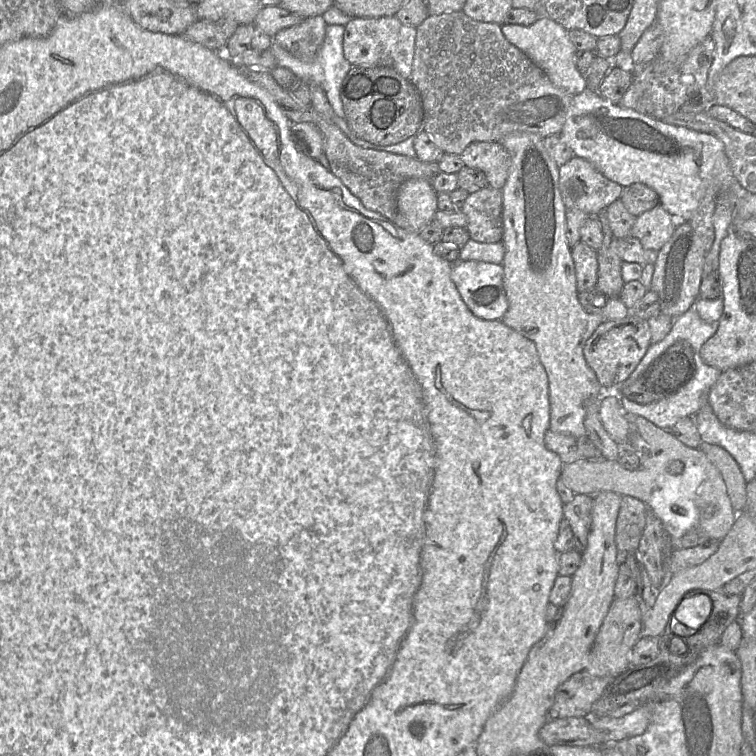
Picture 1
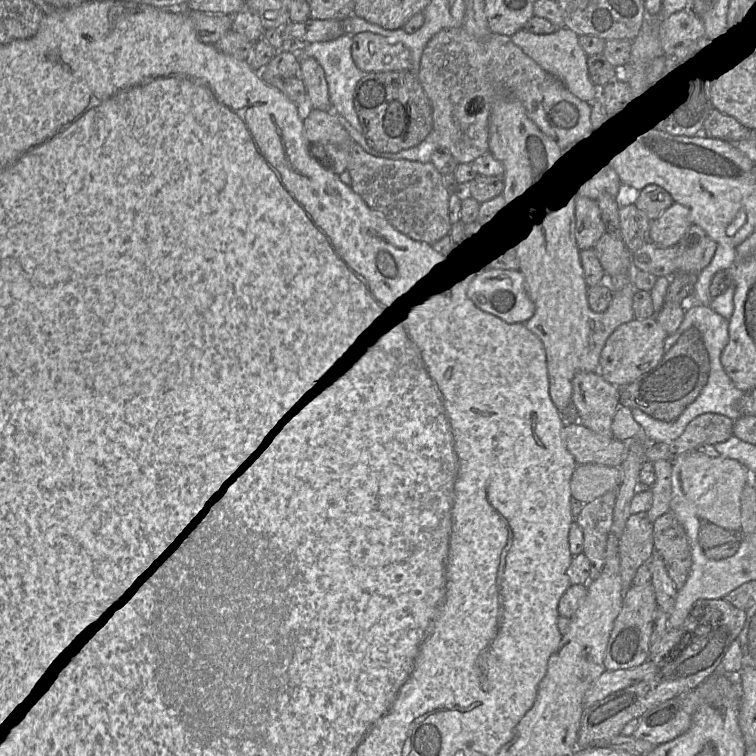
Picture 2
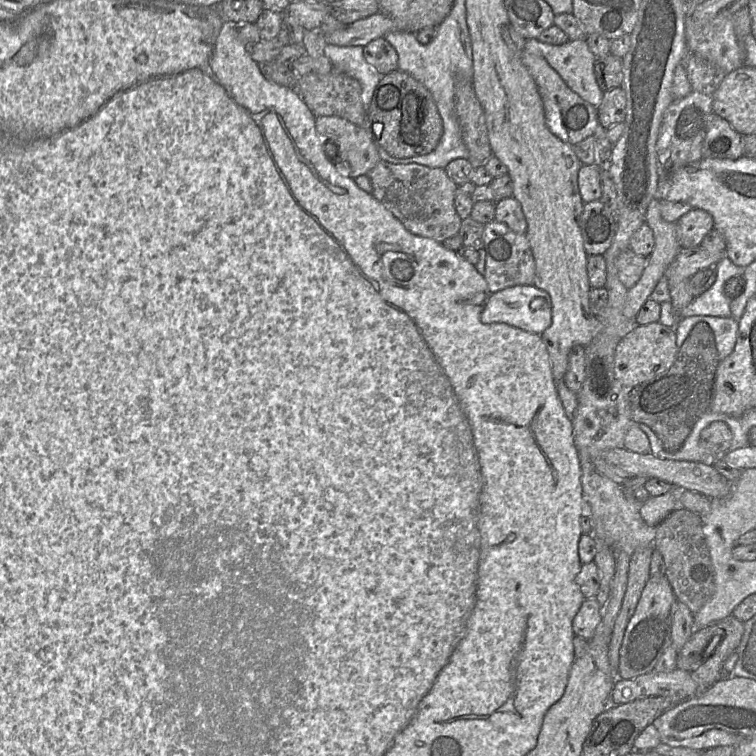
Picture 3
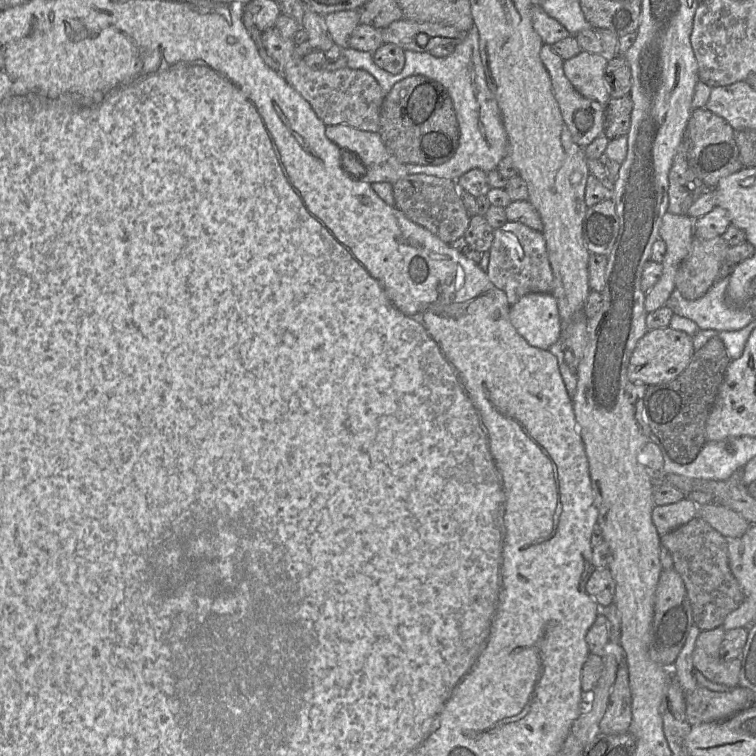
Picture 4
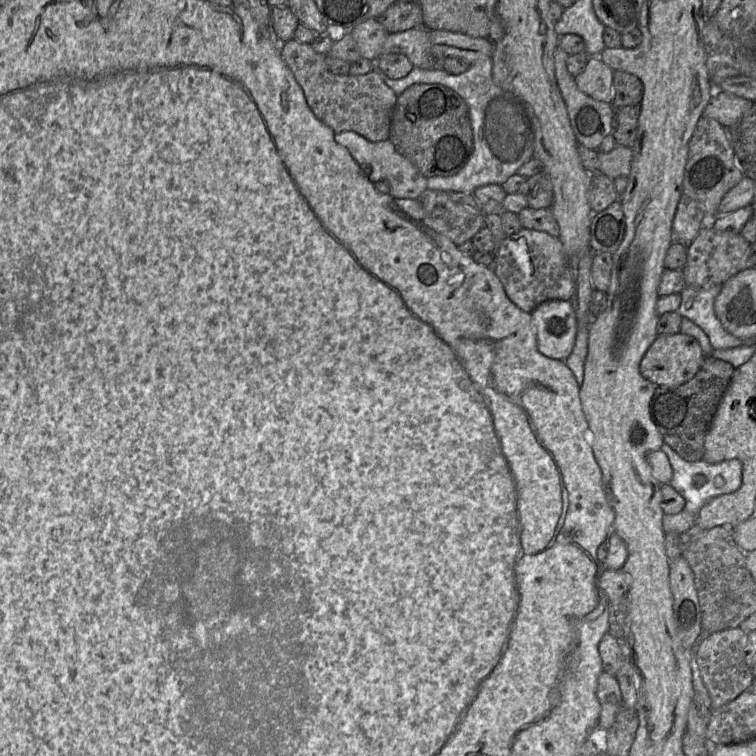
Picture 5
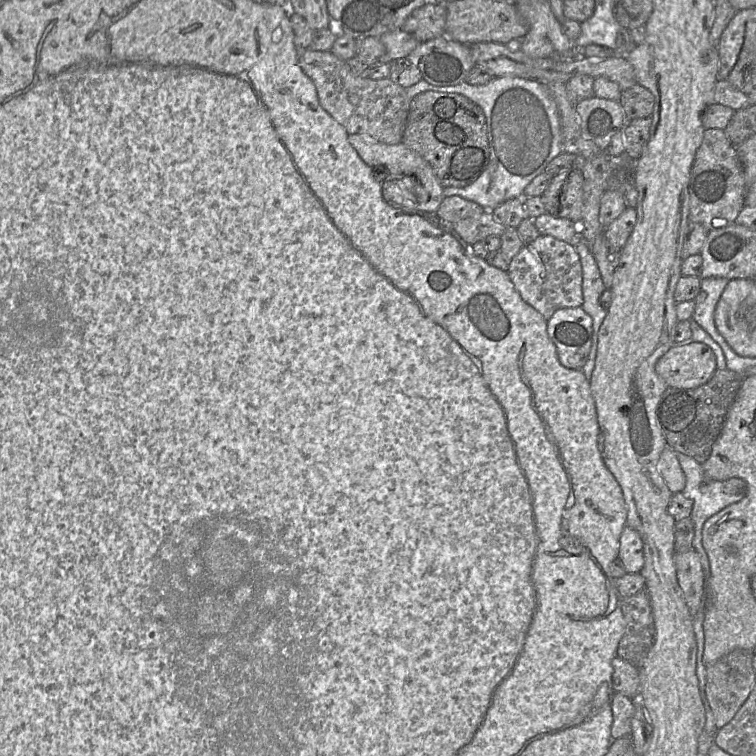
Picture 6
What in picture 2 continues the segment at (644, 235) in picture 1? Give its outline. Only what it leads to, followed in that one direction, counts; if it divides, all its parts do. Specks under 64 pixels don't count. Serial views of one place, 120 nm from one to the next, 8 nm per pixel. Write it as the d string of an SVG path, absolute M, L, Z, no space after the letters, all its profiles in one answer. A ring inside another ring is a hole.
M674 203L660 217L651 221L649 242L661 248L673 247L692 225L689 209Z

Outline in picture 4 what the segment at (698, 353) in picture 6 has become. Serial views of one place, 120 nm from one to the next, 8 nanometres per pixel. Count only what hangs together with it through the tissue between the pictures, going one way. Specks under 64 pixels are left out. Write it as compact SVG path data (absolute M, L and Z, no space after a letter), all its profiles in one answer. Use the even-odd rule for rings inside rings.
M670 327L648 330L634 349L628 366L628 378L635 383L655 385L675 379L689 364L694 352L692 336Z

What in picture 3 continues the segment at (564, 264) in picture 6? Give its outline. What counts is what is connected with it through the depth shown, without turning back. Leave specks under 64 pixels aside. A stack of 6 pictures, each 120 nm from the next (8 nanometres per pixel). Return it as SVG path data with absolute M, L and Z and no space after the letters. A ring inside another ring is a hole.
M494 220L484 224L483 243L486 254L483 276L490 293L517 285L534 285L536 265L526 234L516 233L506 224Z

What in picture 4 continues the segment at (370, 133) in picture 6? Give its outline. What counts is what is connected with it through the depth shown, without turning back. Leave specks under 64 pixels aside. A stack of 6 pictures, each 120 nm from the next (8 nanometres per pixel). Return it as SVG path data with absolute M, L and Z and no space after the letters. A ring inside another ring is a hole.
M276 29L262 32L262 44L267 53L279 64L279 73L311 106L327 126L348 125L358 130L378 133L380 110L385 97L375 78L364 70L342 68L314 70L307 66L296 52L290 38L282 37Z

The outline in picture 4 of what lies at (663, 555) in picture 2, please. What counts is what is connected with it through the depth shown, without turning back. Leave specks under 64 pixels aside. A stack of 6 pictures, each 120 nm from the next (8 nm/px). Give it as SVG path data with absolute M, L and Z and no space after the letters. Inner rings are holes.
M701 517L660 537L681 576L692 607L693 619L701 631L721 627L725 618L744 601L745 595L729 567L728 539Z

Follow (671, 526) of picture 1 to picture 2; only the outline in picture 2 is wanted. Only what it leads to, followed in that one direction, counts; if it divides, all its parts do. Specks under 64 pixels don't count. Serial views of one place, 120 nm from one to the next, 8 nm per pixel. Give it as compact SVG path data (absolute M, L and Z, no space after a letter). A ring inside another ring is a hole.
M688 452L670 461L671 501L670 511L682 524L689 543L698 541L703 521L720 528L738 531L741 526L741 494L749 483L751 473L736 460L723 457L709 457L698 452ZM577 465L570 482L571 497L586 505L618 488L621 476L621 468L618 467Z

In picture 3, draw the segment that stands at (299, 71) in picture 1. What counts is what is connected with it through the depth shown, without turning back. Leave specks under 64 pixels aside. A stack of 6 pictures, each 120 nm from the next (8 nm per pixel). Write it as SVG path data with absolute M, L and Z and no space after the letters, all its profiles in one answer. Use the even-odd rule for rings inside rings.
M328 44L324 51L334 71L344 73L356 79L361 84L361 98L367 110L373 92L383 75L365 60L363 47Z

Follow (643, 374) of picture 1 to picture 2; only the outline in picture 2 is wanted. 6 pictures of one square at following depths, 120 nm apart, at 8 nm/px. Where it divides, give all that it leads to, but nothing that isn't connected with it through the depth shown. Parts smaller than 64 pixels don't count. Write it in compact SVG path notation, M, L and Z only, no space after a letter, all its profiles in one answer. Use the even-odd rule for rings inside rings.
M690 327L675 340L676 331L664 341L664 354L649 372L634 382L618 387L618 399L622 406L638 409L648 416L671 422L693 403L707 383L710 362L700 331Z

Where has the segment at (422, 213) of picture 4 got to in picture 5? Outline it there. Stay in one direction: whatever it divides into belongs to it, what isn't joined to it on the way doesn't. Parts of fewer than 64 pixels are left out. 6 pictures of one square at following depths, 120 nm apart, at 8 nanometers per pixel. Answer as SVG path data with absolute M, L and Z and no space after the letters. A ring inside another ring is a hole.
M428 188L419 201L424 210L423 225L449 238L457 246L471 241L479 230L487 227L485 214L477 214L453 202L449 192Z

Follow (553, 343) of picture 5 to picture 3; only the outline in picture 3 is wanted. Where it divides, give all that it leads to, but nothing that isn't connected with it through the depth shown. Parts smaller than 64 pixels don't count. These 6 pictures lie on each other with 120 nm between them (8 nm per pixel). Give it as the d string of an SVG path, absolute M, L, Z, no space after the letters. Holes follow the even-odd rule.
M517 285L491 293L481 313L481 321L506 323L541 335L552 322L550 296L534 285Z

